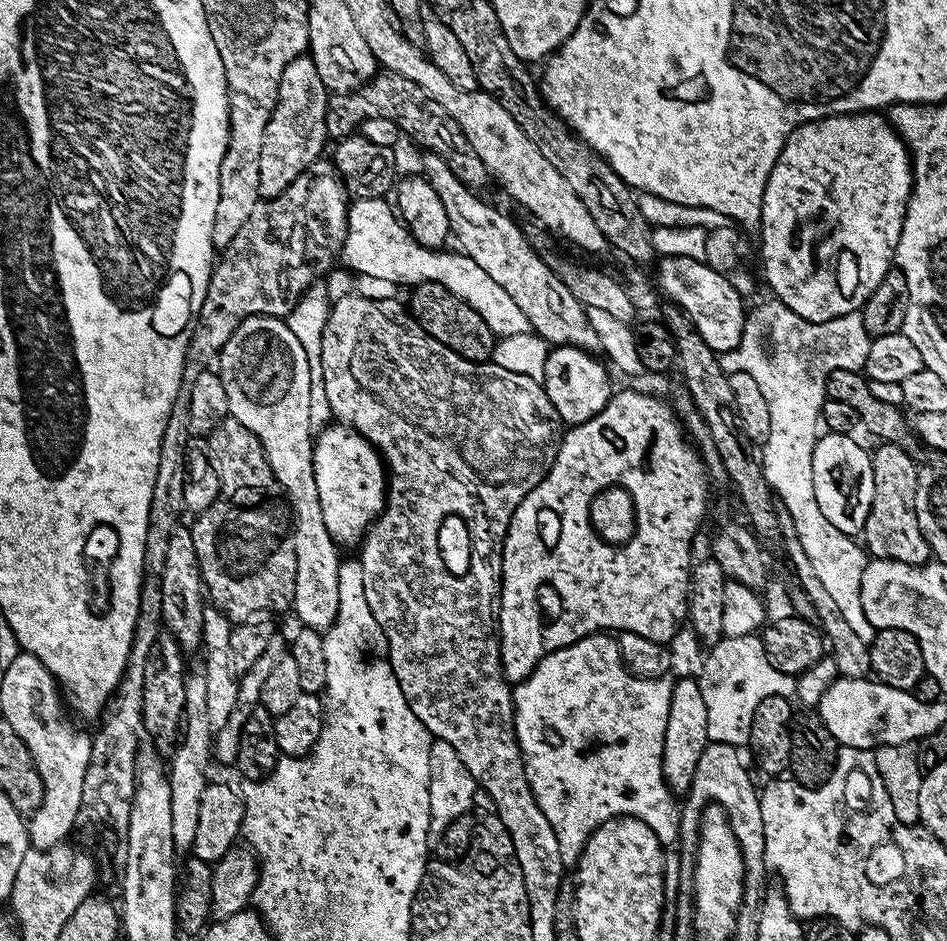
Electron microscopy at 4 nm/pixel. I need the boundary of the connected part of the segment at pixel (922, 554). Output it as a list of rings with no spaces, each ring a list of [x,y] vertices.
[[[881,443],[879,447],[877,452],[871,453],[874,502],[864,523],[863,543],[873,557],[881,560],[897,560],[906,564],[929,563],[928,543],[918,526],[918,514],[914,510],[918,465],[910,453],[897,444]]]

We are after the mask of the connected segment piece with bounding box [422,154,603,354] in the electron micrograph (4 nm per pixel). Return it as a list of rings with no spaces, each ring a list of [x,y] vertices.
[[[428,154],[424,158],[423,175],[438,194],[446,210],[451,235],[455,239],[458,237],[461,251],[512,297],[528,318],[531,331],[550,346],[575,346],[591,354],[601,351],[601,339],[592,326],[587,309],[574,298],[574,294],[562,282],[555,269],[546,264],[546,258],[529,242],[527,233],[508,215],[484,202],[477,197],[477,193],[465,187],[441,157]]]

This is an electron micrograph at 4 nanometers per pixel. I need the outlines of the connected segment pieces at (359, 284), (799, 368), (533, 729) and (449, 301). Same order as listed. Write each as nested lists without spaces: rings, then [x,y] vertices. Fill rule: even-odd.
[[[332,270],[327,273],[328,292],[320,282],[312,285],[305,291],[300,300],[292,307],[291,312],[286,317],[286,323],[290,330],[294,330],[294,338],[302,342],[302,350],[306,350],[306,362],[310,362],[310,434],[312,437],[320,435],[322,430],[328,427],[333,419],[332,411],[326,398],[326,382],[322,378],[322,330],[328,321],[330,311],[330,301],[342,300],[347,296],[365,296],[371,300],[381,302],[392,302],[398,292],[397,285],[386,282],[382,278],[370,278],[369,276],[358,276],[347,270]],[[329,296],[329,300],[328,300]]]
[[[771,303],[762,305],[760,313],[750,317],[745,324],[743,321],[740,345],[720,356],[720,366],[726,373],[740,372],[751,378],[766,397],[766,406],[770,406],[770,438],[762,445],[766,482],[786,520],[788,515],[791,531],[798,542],[802,542],[802,550],[806,550],[806,558],[810,558],[815,577],[838,606],[838,614],[842,614],[858,638],[868,642],[873,639],[874,629],[866,622],[860,591],[862,570],[869,557],[853,537],[830,526],[826,514],[818,510],[814,498],[812,455],[818,439],[816,427],[820,424],[820,411],[826,405],[826,378],[834,370],[860,372],[870,354],[873,337],[868,335],[860,312],[815,324],[798,318],[782,303]],[[763,332],[772,343],[772,353],[764,349]]]
[[[593,634],[583,636],[578,642],[568,644],[564,648],[559,648],[546,658],[538,662],[538,666],[528,675],[525,680],[519,681],[515,685],[512,694],[512,706],[514,709],[514,719],[516,722],[516,740],[520,743],[520,753],[524,755],[524,769],[528,775],[528,784],[532,788],[534,798],[546,814],[546,822],[554,830],[554,838],[558,838],[558,854],[560,860],[566,866],[575,866],[580,861],[580,855],[584,849],[584,843],[590,838],[592,831],[599,824],[605,824],[607,820],[612,820],[616,816],[633,816],[635,820],[646,822],[650,830],[658,838],[661,846],[669,846],[680,836],[682,830],[682,812],[679,807],[672,805],[673,793],[669,792],[668,785],[664,783],[662,774],[662,746],[666,738],[666,722],[670,714],[670,694],[674,683],[673,677],[665,674],[655,679],[644,679],[634,676],[625,668],[624,660],[620,656],[620,648],[617,641],[608,634]]]
[[[426,282],[415,285],[412,296],[412,312],[420,319],[419,327],[427,332],[437,344],[463,359],[481,362],[491,360],[492,347],[498,337],[483,321],[482,315],[466,302],[458,299],[446,286]]]

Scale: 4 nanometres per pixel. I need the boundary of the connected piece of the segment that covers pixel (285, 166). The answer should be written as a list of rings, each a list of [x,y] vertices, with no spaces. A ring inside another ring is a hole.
[[[305,54],[294,58],[294,62],[290,62],[286,66],[286,70],[282,70],[282,82],[276,99],[276,109],[270,114],[268,123],[271,131],[267,133],[258,170],[261,197],[267,198],[282,194],[286,190],[286,186],[295,182],[298,174],[306,171],[314,153],[308,148],[300,148],[297,152],[292,148],[280,148],[280,143],[284,140],[284,136],[280,132],[296,132],[299,128],[305,128],[308,132],[314,131],[315,128],[323,129],[329,99],[329,90],[322,82],[322,78],[318,74],[318,66],[314,66],[311,55]]]

